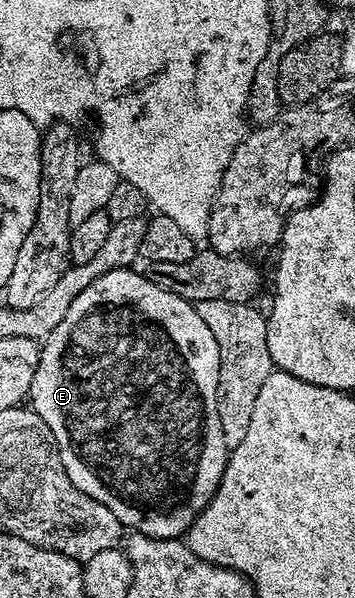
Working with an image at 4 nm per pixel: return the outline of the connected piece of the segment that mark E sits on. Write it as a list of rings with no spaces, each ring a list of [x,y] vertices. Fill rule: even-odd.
[[[131,267],[115,268],[102,274],[74,302],[70,302],[70,310],[66,310],[66,318],[54,326],[54,330],[43,341],[40,349],[40,361],[34,374],[32,391],[30,393],[30,407],[33,412],[50,426],[60,448],[62,466],[66,474],[70,474],[70,482],[82,490],[82,494],[90,494],[118,522],[132,532],[141,532],[150,538],[175,540],[183,537],[188,527],[198,518],[198,514],[214,498],[220,485],[222,474],[228,465],[229,448],[226,438],[222,434],[222,422],[218,422],[218,374],[220,373],[220,355],[218,342],[214,342],[214,334],[210,334],[210,326],[202,322],[196,313],[193,301],[178,298],[178,294],[170,294],[170,290],[162,290],[162,286],[154,286],[143,271],[132,272]]]

